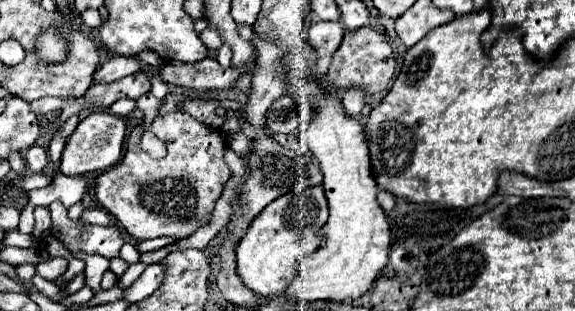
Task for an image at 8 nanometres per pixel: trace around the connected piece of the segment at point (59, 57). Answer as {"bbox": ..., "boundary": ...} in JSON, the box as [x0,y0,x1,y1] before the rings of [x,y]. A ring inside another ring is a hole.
{"bbox":[34,27,70,65],"boundary":[[[48,27],[38,35],[34,51],[40,57],[40,63],[48,65],[48,63],[62,63],[64,59],[68,59],[70,47],[66,37],[56,27]]]}

